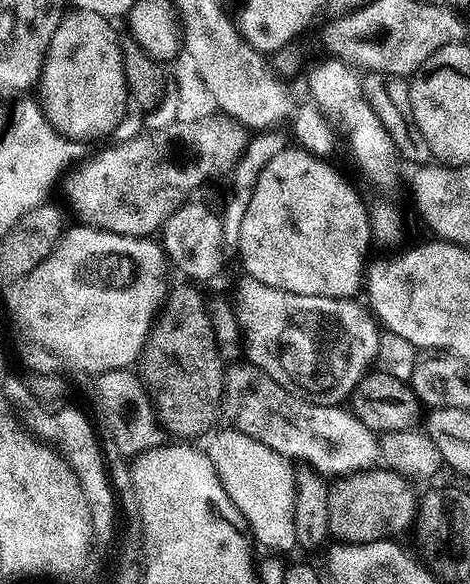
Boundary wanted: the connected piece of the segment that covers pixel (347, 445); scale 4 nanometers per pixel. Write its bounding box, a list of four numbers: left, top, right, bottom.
[234,378,381,478]

